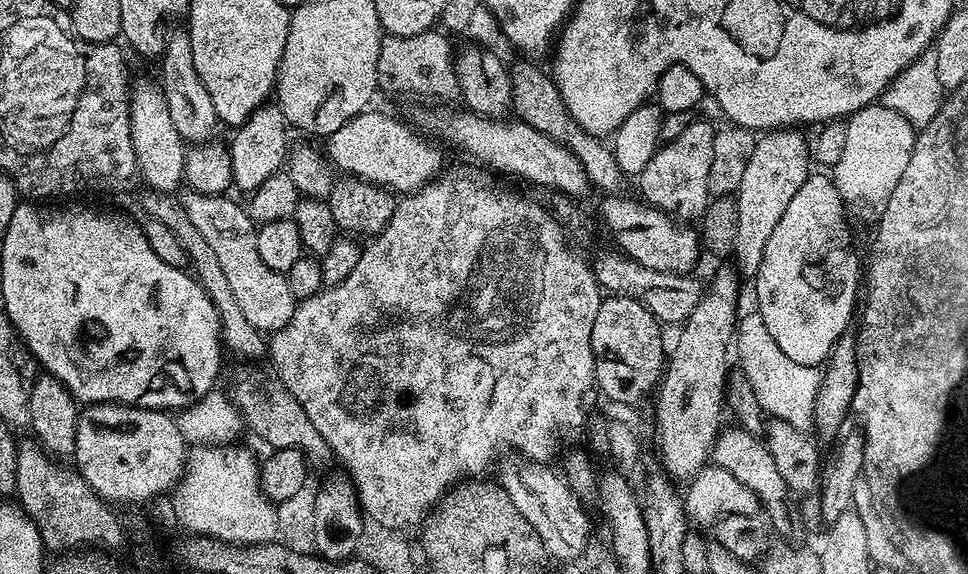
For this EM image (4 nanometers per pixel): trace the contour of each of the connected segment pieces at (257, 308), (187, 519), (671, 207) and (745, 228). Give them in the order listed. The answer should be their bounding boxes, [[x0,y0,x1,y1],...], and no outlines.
[[180,189,297,334],[171,443,277,544],[638,119,717,222],[733,128,812,278]]

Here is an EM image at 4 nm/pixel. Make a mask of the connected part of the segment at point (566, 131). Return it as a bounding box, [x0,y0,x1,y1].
[510,58,622,194]

